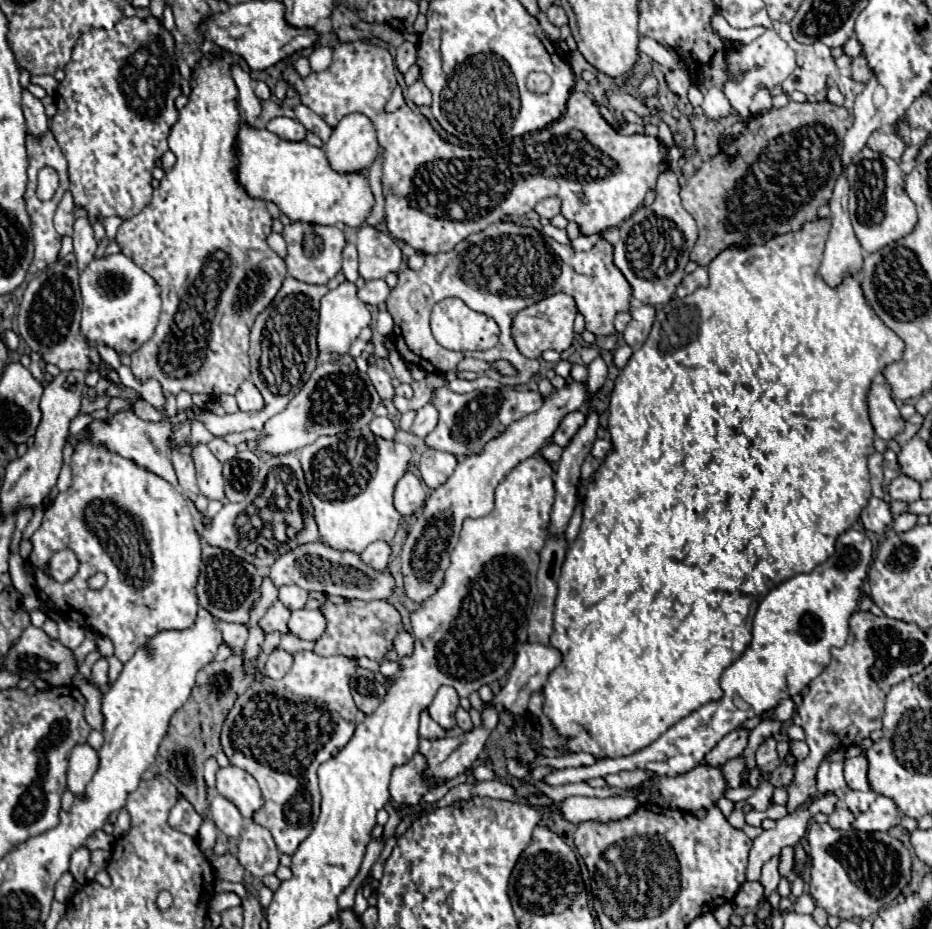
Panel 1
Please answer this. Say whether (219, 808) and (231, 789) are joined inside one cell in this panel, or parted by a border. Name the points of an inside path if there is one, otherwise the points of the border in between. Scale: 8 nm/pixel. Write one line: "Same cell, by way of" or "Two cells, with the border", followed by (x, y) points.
Two cells, with the border (215, 793), (220, 794), (236, 805), (245, 822)

